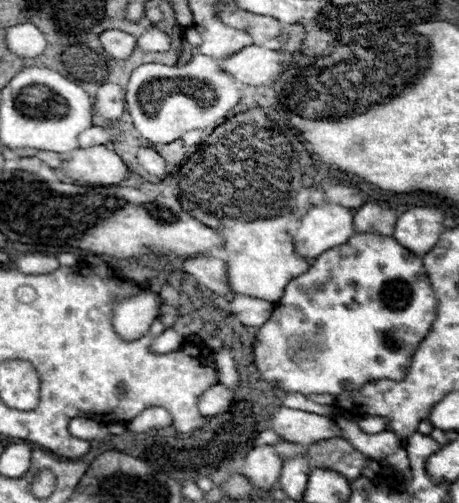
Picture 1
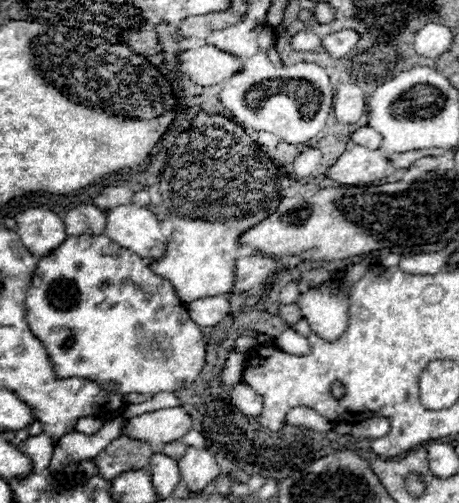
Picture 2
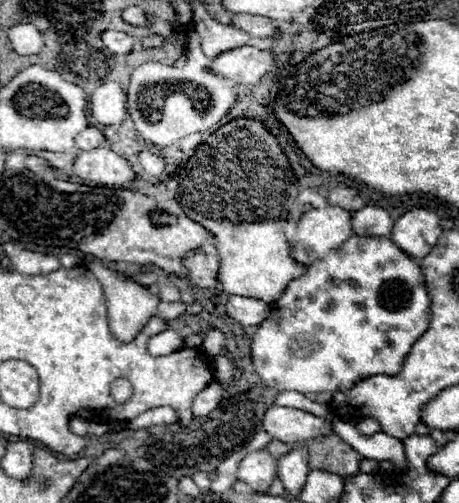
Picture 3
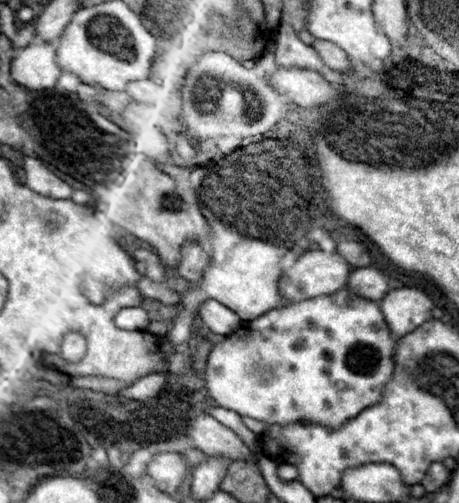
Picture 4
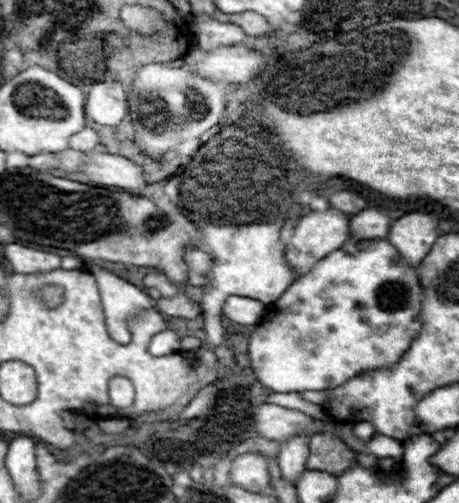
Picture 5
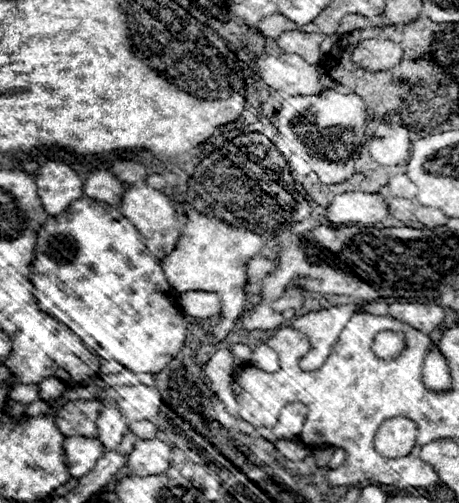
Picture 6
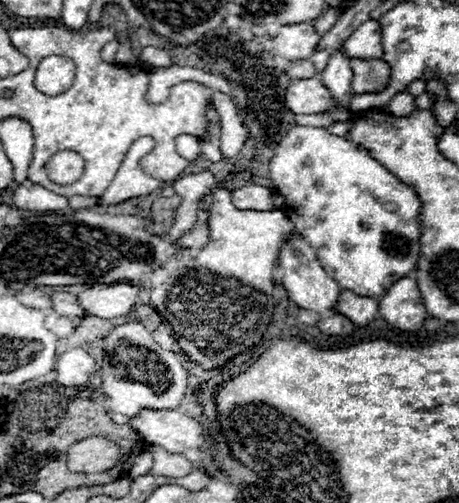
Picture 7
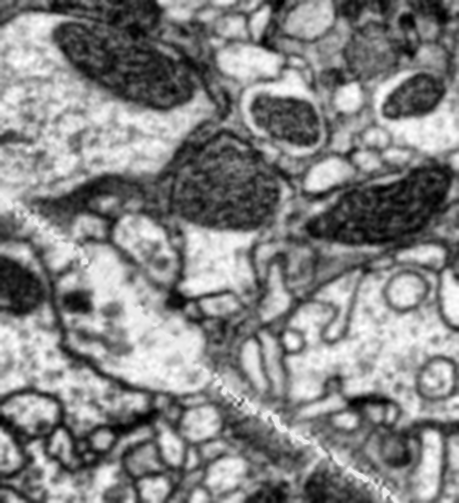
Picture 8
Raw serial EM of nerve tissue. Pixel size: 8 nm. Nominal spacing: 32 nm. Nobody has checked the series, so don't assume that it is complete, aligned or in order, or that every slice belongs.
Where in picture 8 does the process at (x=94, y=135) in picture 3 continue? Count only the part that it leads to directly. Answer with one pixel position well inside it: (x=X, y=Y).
(x=375, y=137)

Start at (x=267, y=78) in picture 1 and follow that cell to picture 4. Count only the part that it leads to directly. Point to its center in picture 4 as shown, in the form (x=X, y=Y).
(x=306, y=88)

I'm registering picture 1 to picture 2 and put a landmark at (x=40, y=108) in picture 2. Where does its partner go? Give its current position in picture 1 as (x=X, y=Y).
(x=418, y=108)

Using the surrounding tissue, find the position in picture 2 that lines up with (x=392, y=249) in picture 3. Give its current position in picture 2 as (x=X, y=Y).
(x=66, y=249)

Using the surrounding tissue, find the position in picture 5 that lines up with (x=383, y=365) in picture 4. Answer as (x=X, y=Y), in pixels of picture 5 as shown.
(x=415, y=293)

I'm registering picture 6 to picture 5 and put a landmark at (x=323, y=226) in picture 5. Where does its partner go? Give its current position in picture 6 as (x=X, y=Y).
(x=146, y=200)

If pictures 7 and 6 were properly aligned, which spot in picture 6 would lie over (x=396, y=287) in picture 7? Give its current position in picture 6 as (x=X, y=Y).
(x=65, y=207)

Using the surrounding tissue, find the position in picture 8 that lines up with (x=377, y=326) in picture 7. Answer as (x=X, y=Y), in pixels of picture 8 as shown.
(x=63, y=212)

